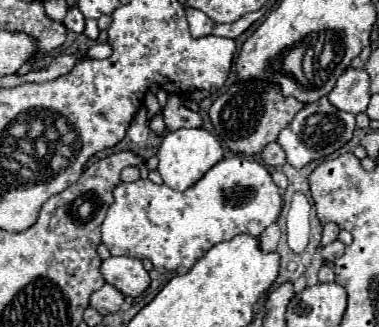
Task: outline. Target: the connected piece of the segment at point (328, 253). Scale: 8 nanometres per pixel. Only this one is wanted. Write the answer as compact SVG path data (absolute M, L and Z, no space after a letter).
M336 240L336 242L332 242L332 244L328 244L328 246L322 248L322 256L324 256L326 262L334 262L342 254L344 254L344 244L340 240Z

